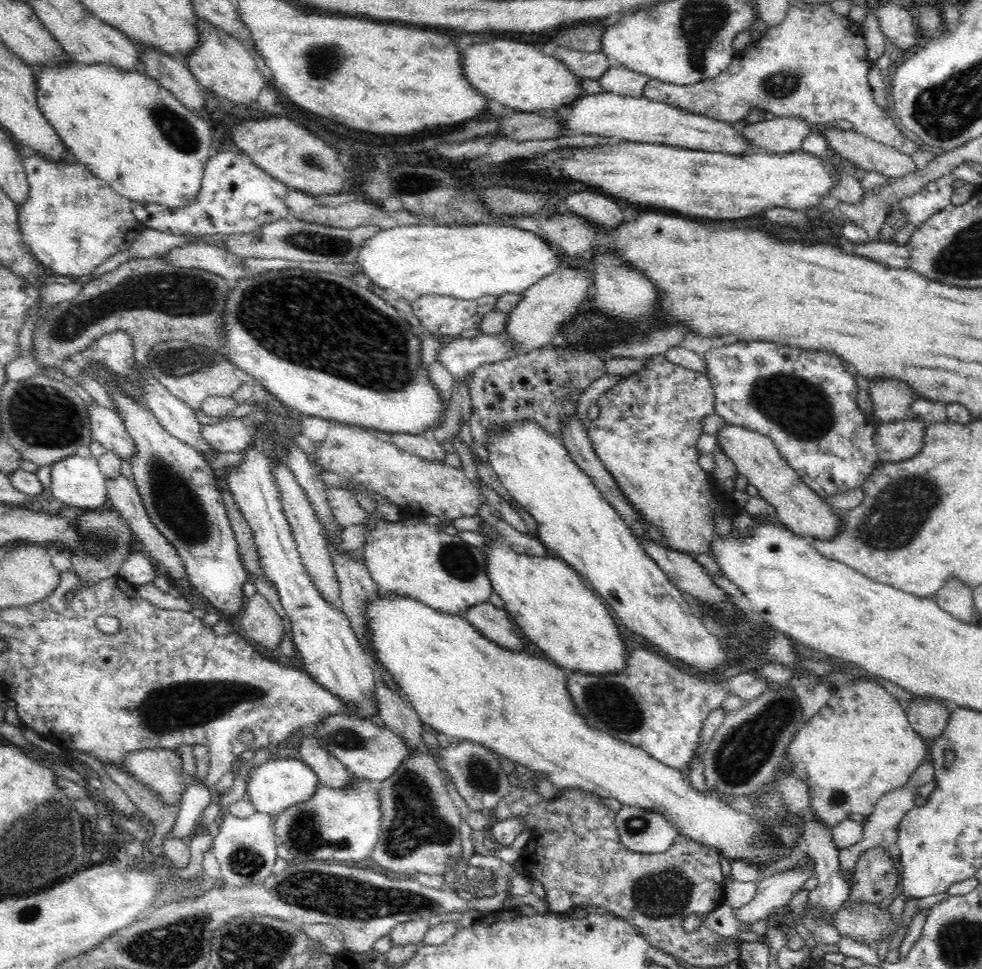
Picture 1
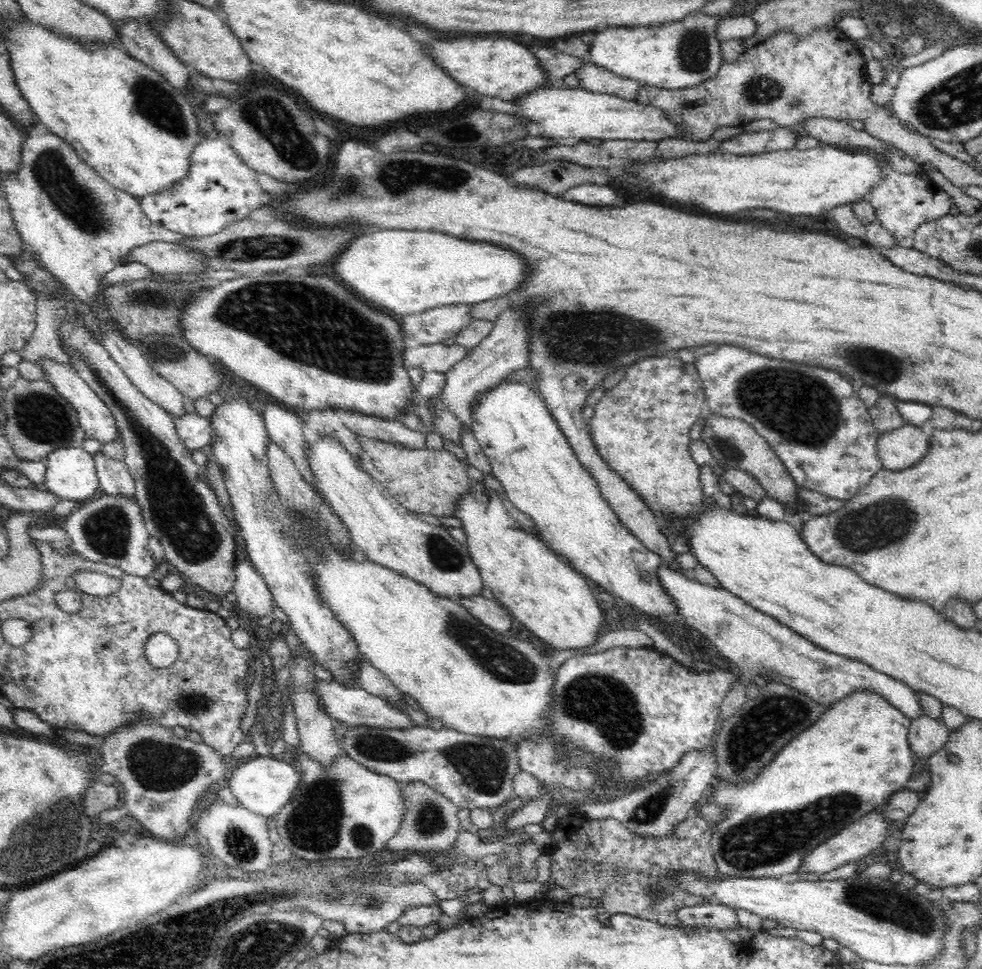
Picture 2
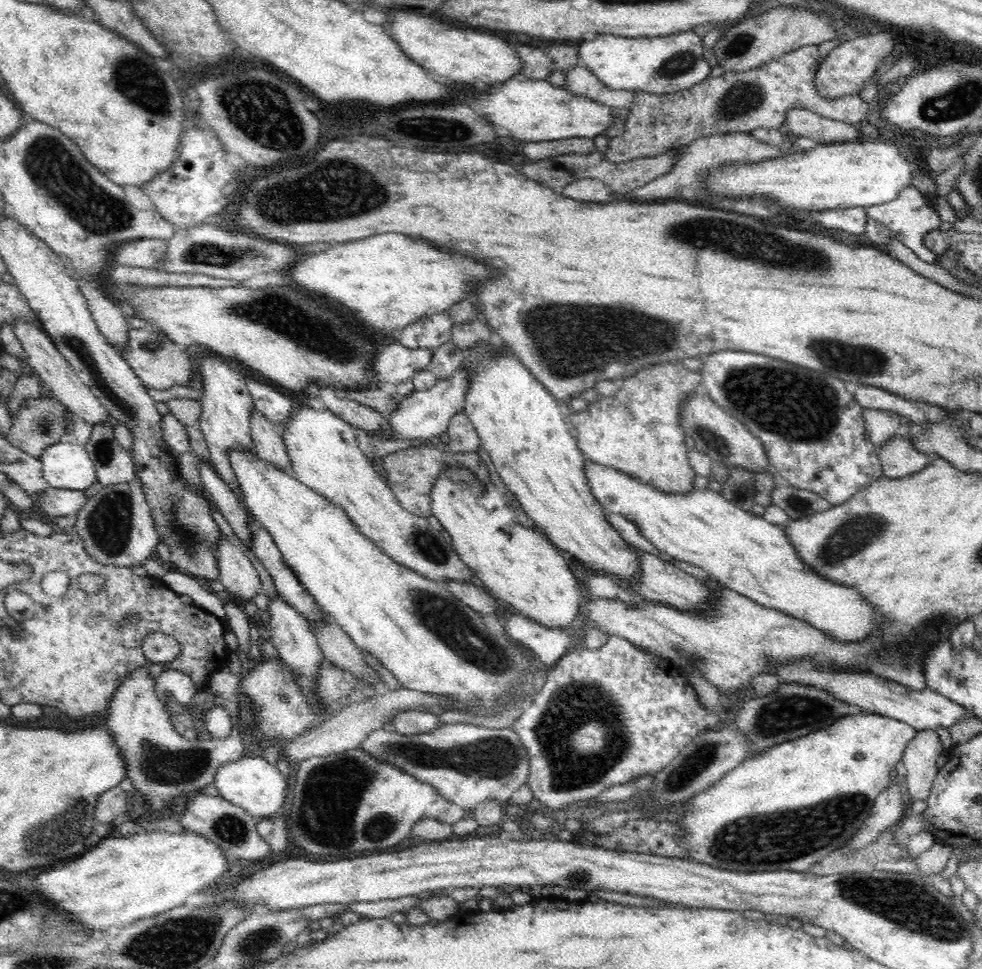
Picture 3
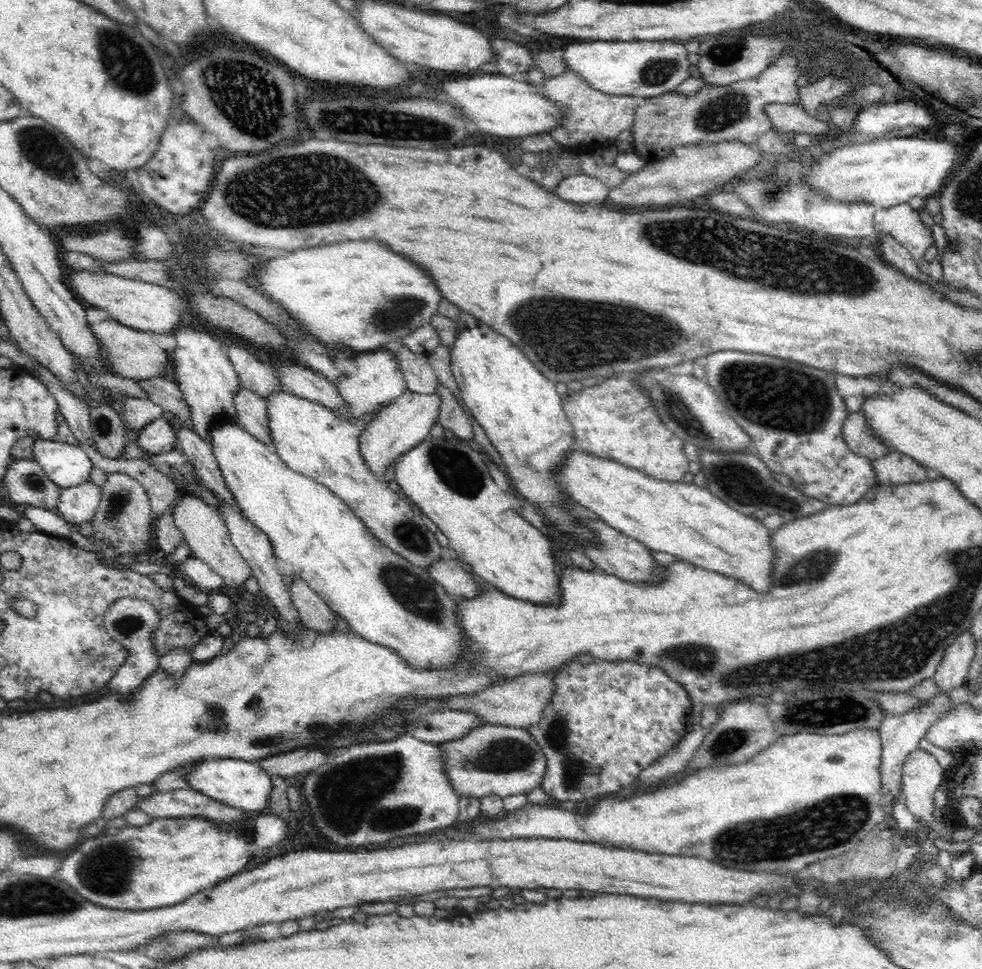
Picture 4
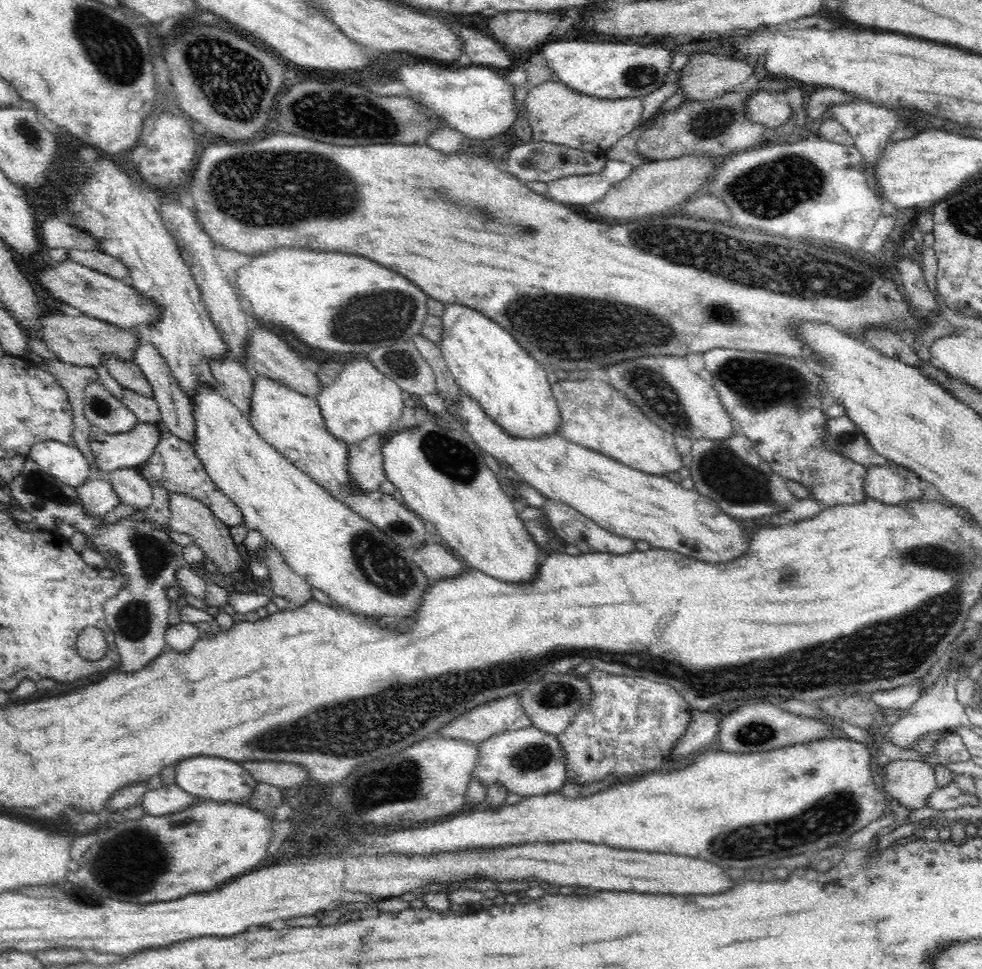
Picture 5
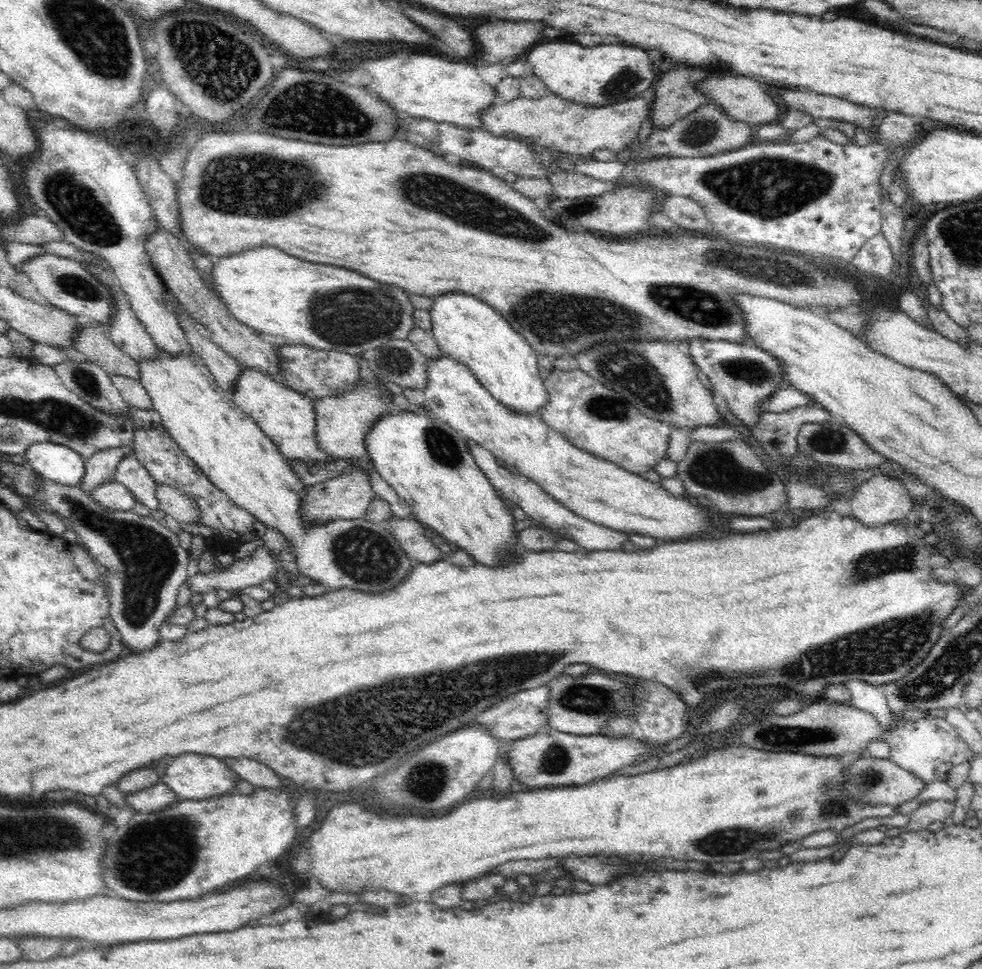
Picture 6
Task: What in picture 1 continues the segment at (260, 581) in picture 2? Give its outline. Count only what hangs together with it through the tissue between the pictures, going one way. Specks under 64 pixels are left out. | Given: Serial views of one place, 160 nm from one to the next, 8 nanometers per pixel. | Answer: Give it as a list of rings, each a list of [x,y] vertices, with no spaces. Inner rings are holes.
[[[259,591],[246,600],[242,630],[246,639],[257,649],[278,649],[284,637],[290,636],[286,634],[282,621]]]

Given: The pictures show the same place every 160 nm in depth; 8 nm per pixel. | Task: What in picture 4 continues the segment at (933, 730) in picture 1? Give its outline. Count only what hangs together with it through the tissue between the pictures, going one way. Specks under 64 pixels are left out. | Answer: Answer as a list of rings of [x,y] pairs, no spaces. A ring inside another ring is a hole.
[[[918,748],[910,752],[901,772],[900,797],[914,816],[925,821],[925,824],[930,829],[929,833],[935,833],[941,839],[951,843],[954,842],[951,835],[953,831],[945,827],[945,820],[939,821],[934,816],[935,792],[942,786],[945,774],[945,770],[940,767],[934,755],[928,753],[928,751]]]

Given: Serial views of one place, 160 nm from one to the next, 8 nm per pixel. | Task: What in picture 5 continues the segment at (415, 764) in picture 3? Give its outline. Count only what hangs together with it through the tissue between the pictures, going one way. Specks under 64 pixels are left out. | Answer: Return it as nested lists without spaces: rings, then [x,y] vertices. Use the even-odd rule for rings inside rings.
[[[534,726],[496,734],[479,744],[478,764],[472,777],[480,779],[482,785],[492,783],[504,785],[508,792],[531,797],[559,791],[568,778],[566,751],[556,735],[547,734]]]

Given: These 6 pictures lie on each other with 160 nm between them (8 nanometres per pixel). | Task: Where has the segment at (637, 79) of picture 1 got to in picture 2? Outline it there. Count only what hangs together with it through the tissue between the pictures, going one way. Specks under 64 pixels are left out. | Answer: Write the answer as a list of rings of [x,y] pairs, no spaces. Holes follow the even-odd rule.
[[[590,62],[584,63],[578,70],[575,70],[575,75],[582,89],[593,93],[613,94],[624,100],[635,100],[641,87],[637,80],[622,78]]]

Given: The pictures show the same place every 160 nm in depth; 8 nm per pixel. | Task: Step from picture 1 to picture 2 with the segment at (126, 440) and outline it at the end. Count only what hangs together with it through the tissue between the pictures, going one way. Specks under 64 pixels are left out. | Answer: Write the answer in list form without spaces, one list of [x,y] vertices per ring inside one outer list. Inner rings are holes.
[[[43,358],[39,365],[44,369],[46,379],[55,389],[60,397],[63,397],[74,407],[78,413],[80,426],[85,430],[87,438],[99,440],[102,443],[112,442],[120,438],[116,419],[113,417],[110,408],[97,396],[88,386],[88,383],[80,378],[80,375],[72,370],[72,367],[64,365],[52,358]]]

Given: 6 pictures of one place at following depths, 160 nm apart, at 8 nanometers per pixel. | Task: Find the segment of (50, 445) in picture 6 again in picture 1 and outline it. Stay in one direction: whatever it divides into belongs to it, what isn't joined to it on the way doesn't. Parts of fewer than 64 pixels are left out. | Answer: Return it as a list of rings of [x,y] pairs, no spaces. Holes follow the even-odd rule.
[[[76,454],[61,458],[51,467],[48,490],[56,500],[87,510],[96,510],[108,500],[107,478],[94,458]]]

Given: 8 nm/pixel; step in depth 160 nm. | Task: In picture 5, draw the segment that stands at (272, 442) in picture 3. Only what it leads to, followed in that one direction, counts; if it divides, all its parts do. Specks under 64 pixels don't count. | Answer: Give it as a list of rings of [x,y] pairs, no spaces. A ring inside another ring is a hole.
[[[229,355],[210,359],[209,367],[223,396],[249,418],[253,373]]]

